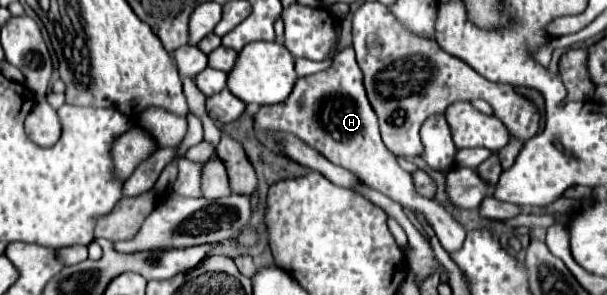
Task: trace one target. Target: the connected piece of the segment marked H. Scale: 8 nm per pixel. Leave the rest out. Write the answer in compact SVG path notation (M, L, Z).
M352 47L342 49L326 71L314 73L312 77L306 77L306 79L298 79L292 93L282 103L260 107L254 121L256 121L258 139L272 151L280 153L280 145L272 143L264 135L266 129L288 131L298 135L304 143L320 151L328 161L354 173L364 185L388 195L390 199L398 201L402 207L422 211L430 221L430 225L434 227L442 247L450 255L460 251L460 245L464 243L464 237L466 237L466 231L462 229L462 225L458 225L452 219L452 215L448 215L434 199L424 199L416 195L410 173L404 171L396 163L396 157L384 147L378 131L378 119L374 109L368 103L368 97L362 85L362 71L356 63Z

